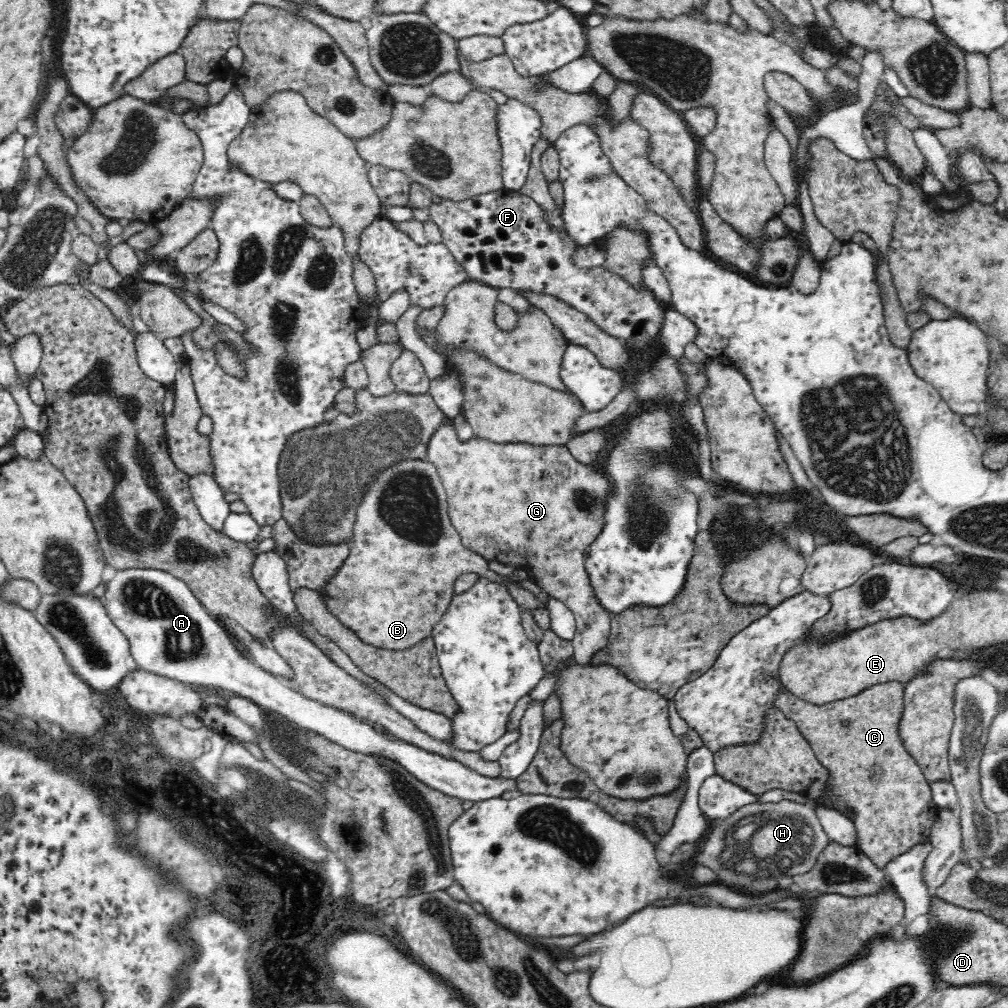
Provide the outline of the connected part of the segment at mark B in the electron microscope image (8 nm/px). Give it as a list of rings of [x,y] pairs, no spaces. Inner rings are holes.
[[[394,460],[369,475],[355,502],[350,541],[350,554],[315,591],[328,615],[347,631],[353,632],[366,646],[379,651],[406,652],[432,637],[434,626],[456,593],[458,578],[467,573],[483,574],[488,579],[508,585],[520,611],[547,607],[535,594],[518,583],[510,583],[502,576],[488,572],[487,562],[464,548],[461,536],[451,525],[447,494],[441,478],[436,467],[426,460]]]

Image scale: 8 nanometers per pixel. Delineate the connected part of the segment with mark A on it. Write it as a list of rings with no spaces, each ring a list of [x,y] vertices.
[[[130,570],[117,571],[115,577],[108,582],[108,590],[104,595],[105,607],[109,612],[109,617],[113,620],[124,636],[129,640],[130,650],[136,664],[141,669],[153,672],[160,676],[176,678],[186,684],[196,686],[214,686],[222,688],[228,692],[234,692],[242,698],[250,698],[268,716],[273,715],[285,722],[294,722],[298,728],[303,728],[309,732],[314,732],[325,738],[328,743],[335,744],[336,747],[343,748],[348,752],[355,752],[359,755],[371,756],[375,759],[389,760],[394,764],[399,764],[415,778],[434,788],[451,798],[472,804],[482,804],[490,800],[504,800],[506,796],[516,796],[518,794],[517,780],[488,780],[475,772],[467,770],[461,764],[430,754],[421,748],[416,748],[411,744],[406,744],[399,738],[386,735],[384,730],[380,730],[376,725],[372,725],[364,719],[360,719],[352,713],[314,702],[299,692],[289,687],[286,680],[282,680],[266,672],[258,666],[250,656],[242,654],[242,647],[236,648],[236,644],[230,638],[228,630],[224,629],[224,623],[214,619],[204,606],[204,603],[193,593],[193,589],[185,581],[171,576],[162,570]]]

